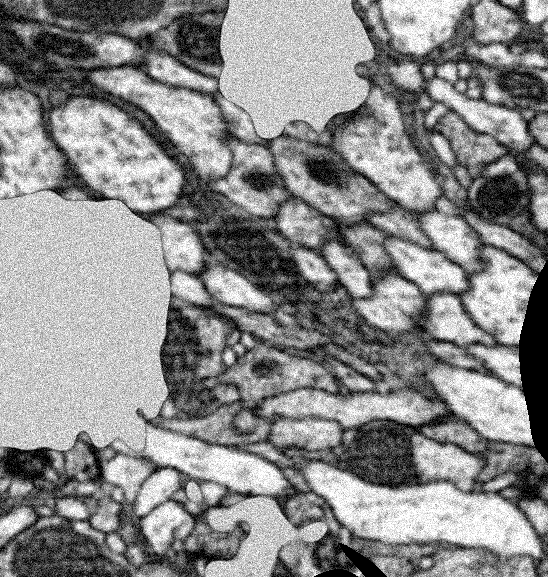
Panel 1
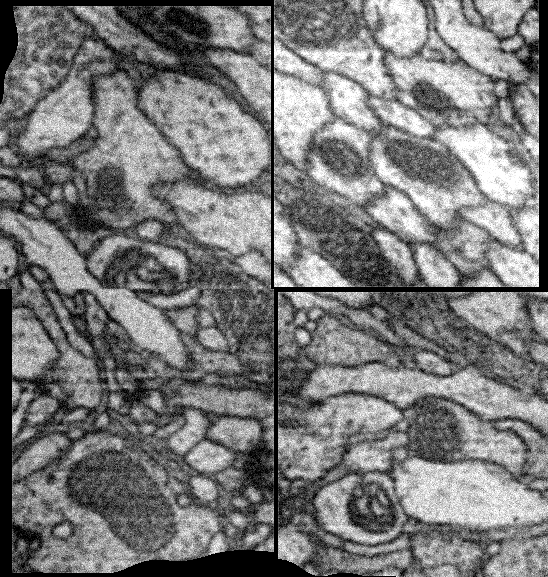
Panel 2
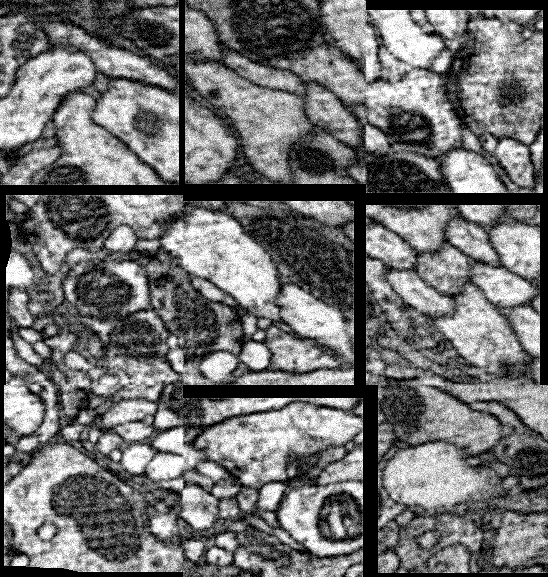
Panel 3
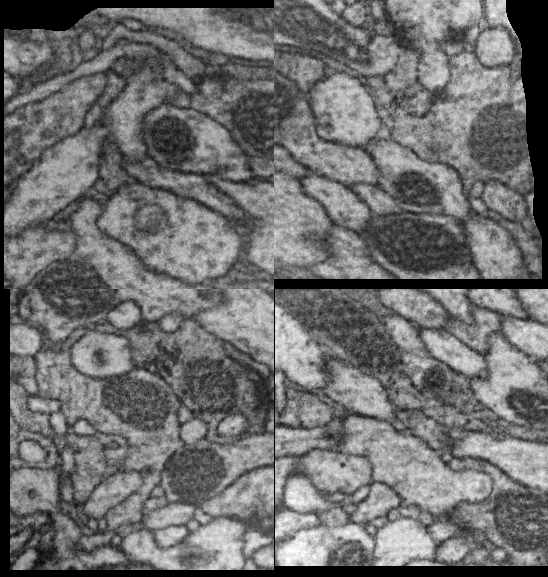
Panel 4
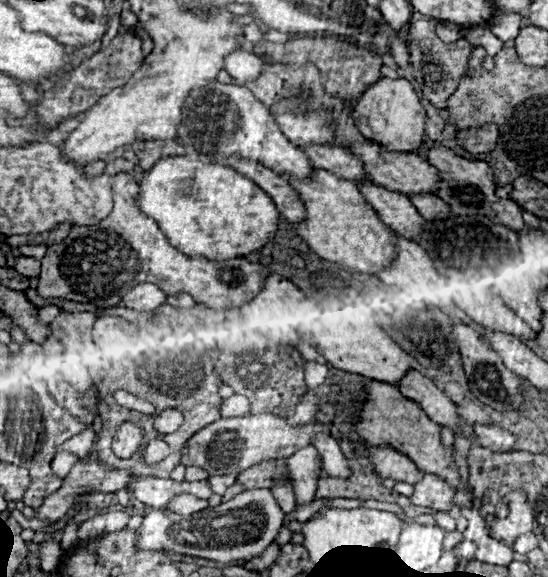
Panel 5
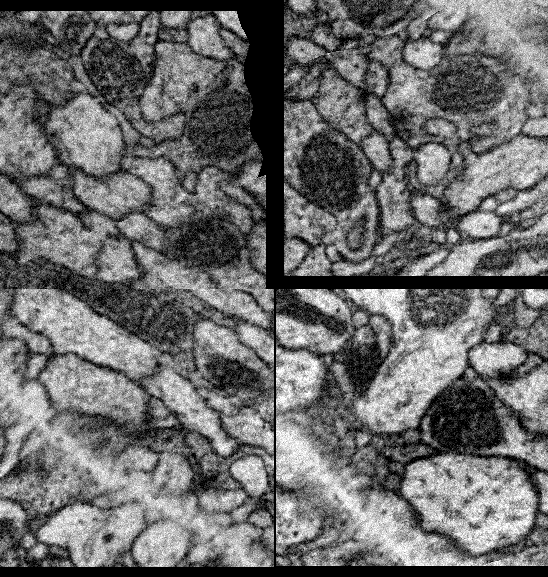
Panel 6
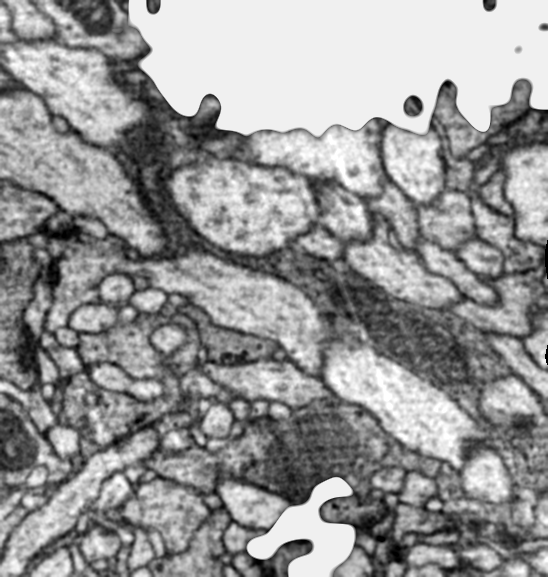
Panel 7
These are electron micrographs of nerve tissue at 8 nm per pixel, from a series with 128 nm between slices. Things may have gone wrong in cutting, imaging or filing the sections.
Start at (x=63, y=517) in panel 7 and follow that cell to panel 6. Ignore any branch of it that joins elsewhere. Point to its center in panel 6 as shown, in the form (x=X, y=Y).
(x=522, y=162)

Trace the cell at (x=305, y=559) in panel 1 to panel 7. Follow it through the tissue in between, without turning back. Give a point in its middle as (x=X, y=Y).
(x=256, y=510)

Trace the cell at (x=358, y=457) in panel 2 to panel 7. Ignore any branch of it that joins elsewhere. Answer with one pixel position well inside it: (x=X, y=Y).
(x=418, y=490)

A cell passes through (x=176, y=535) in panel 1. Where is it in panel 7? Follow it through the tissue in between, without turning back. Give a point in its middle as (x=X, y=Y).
(x=116, y=491)

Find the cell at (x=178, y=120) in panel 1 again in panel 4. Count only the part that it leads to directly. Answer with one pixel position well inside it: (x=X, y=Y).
(x=274, y=215)

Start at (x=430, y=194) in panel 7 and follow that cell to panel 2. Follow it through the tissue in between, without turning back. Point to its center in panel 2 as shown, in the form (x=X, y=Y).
(x=397, y=19)

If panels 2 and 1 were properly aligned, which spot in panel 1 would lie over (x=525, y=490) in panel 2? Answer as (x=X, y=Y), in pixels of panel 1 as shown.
(x=463, y=504)

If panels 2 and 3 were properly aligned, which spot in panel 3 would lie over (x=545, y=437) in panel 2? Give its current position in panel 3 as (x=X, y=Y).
(x=526, y=412)

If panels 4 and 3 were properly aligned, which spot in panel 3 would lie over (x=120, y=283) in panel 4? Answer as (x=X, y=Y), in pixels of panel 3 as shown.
(x=127, y=199)

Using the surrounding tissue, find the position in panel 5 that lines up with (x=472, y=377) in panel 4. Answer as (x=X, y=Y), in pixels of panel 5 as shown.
(x=515, y=367)

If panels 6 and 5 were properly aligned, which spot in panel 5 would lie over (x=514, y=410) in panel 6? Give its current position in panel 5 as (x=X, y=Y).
(x=272, y=127)

